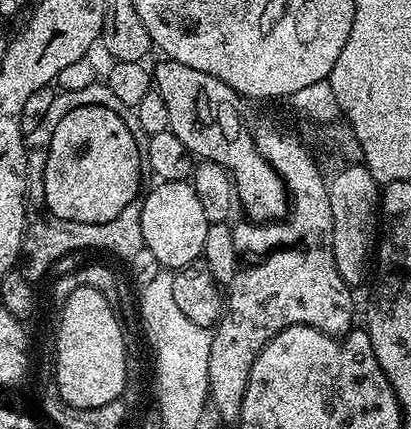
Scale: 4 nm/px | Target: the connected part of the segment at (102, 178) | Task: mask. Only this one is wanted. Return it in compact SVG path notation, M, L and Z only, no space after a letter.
M91 106L73 109L71 113L67 113L55 128L55 135L51 137L49 150L44 159L44 206L49 208L55 217L61 217L67 222L111 221L138 198L137 190L140 189L143 180L139 149L136 148L135 139L127 125L111 109Z

